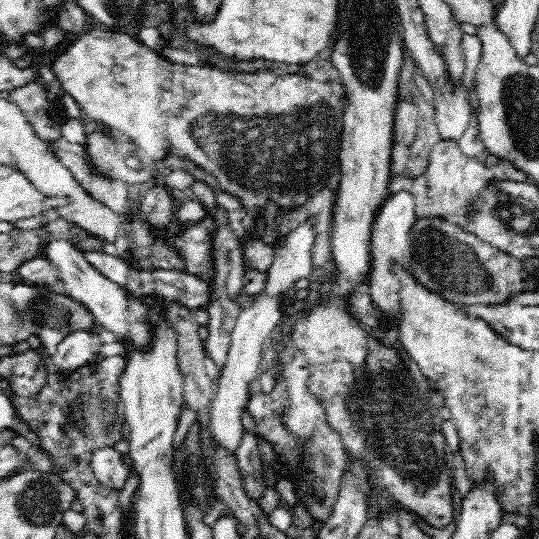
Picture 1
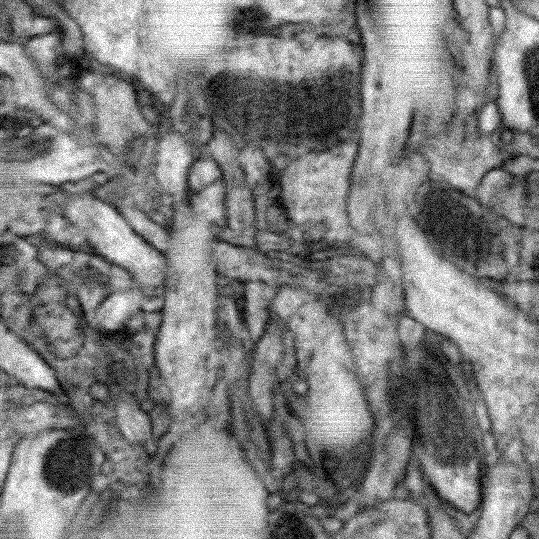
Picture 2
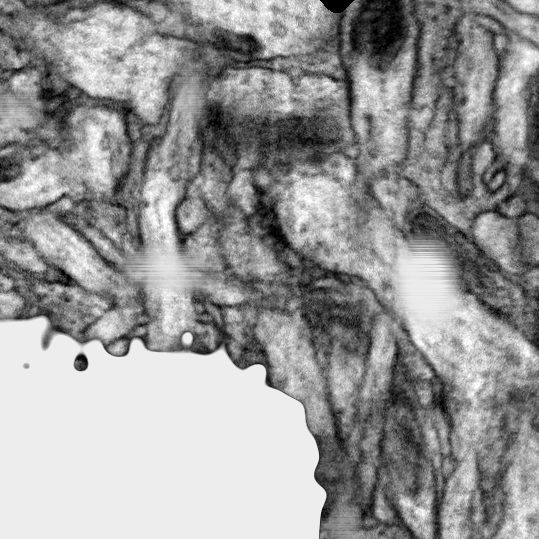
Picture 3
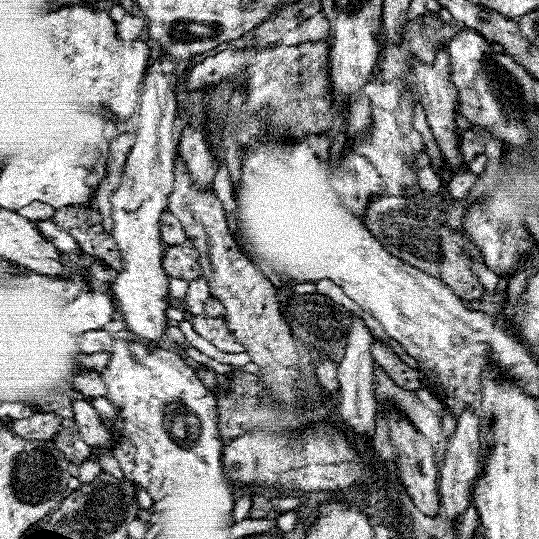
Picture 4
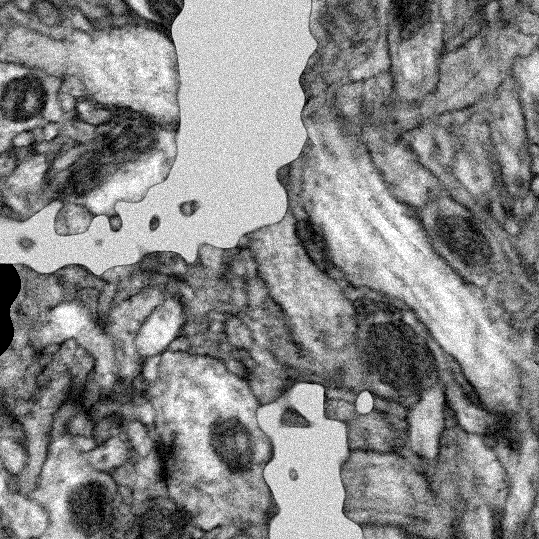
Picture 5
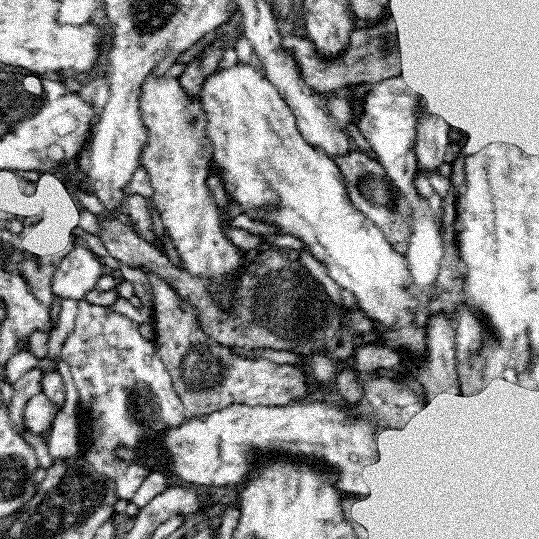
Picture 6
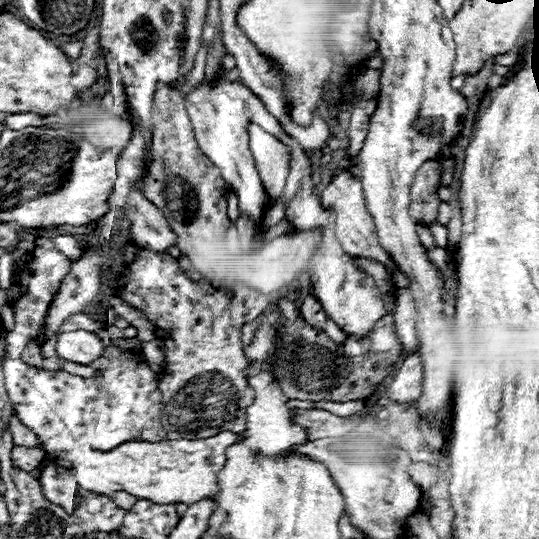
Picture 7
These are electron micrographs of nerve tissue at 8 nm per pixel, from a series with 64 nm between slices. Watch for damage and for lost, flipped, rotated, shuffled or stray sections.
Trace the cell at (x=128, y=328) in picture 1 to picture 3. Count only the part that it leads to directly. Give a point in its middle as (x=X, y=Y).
(x=63, y=245)

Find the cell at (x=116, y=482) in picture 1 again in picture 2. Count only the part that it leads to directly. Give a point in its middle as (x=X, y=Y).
(x=135, y=425)

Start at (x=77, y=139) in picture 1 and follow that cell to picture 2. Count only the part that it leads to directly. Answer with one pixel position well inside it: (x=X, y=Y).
(x=86, y=80)

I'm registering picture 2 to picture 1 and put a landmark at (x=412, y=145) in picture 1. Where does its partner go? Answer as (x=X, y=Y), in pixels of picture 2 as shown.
(x=431, y=115)

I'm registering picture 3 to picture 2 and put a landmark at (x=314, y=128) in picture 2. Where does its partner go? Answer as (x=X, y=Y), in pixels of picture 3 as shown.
(x=307, y=154)

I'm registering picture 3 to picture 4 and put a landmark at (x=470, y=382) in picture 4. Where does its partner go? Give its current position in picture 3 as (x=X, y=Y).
(x=484, y=396)

